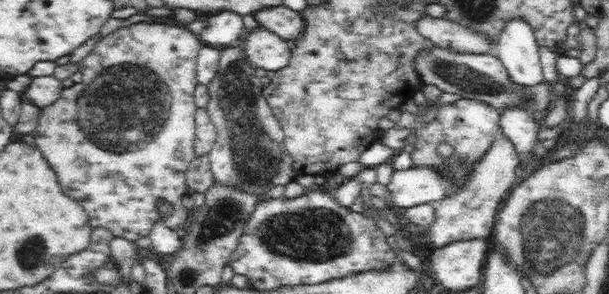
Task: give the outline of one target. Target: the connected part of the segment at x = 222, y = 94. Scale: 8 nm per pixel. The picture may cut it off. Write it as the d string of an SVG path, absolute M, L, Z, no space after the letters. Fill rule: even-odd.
M241 38L229 46L220 48L217 74L207 85L211 98L207 112L217 129L216 141L207 156L210 160L210 170L212 170L216 182L258 196L268 192L274 185L286 185L290 181L294 181L299 173L293 167L291 155L283 147L285 136L283 127L274 117L266 98L264 98L264 95L252 95L252 93L261 91L260 73L251 68L248 59L243 57L240 41L242 41Z

